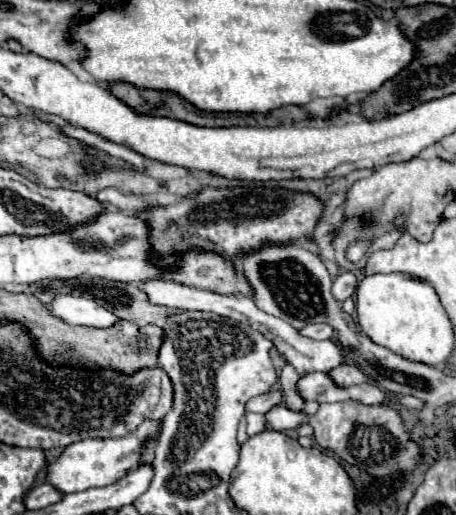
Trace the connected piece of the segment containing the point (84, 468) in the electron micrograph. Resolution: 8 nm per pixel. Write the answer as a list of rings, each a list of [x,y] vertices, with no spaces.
[[[145,421],[143,425],[139,425],[139,429],[135,433],[129,433],[125,437],[117,437],[117,439],[85,439],[85,441],[71,443],[69,447],[63,449],[63,453],[59,457],[55,457],[47,465],[45,483],[53,485],[63,495],[87,491],[91,487],[111,485],[111,483],[123,479],[127,473],[135,471],[141,465],[139,455],[143,451],[143,443],[145,443],[145,439],[153,437],[157,433],[157,429],[159,429],[159,423]]]

